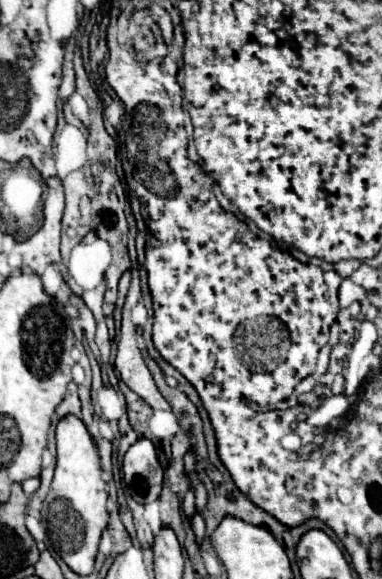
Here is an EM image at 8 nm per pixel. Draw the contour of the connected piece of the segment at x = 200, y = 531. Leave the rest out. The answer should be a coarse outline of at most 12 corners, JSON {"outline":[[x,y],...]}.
{"outline":[[201,512],[193,514],[191,528],[197,542],[205,536],[205,518]]}

